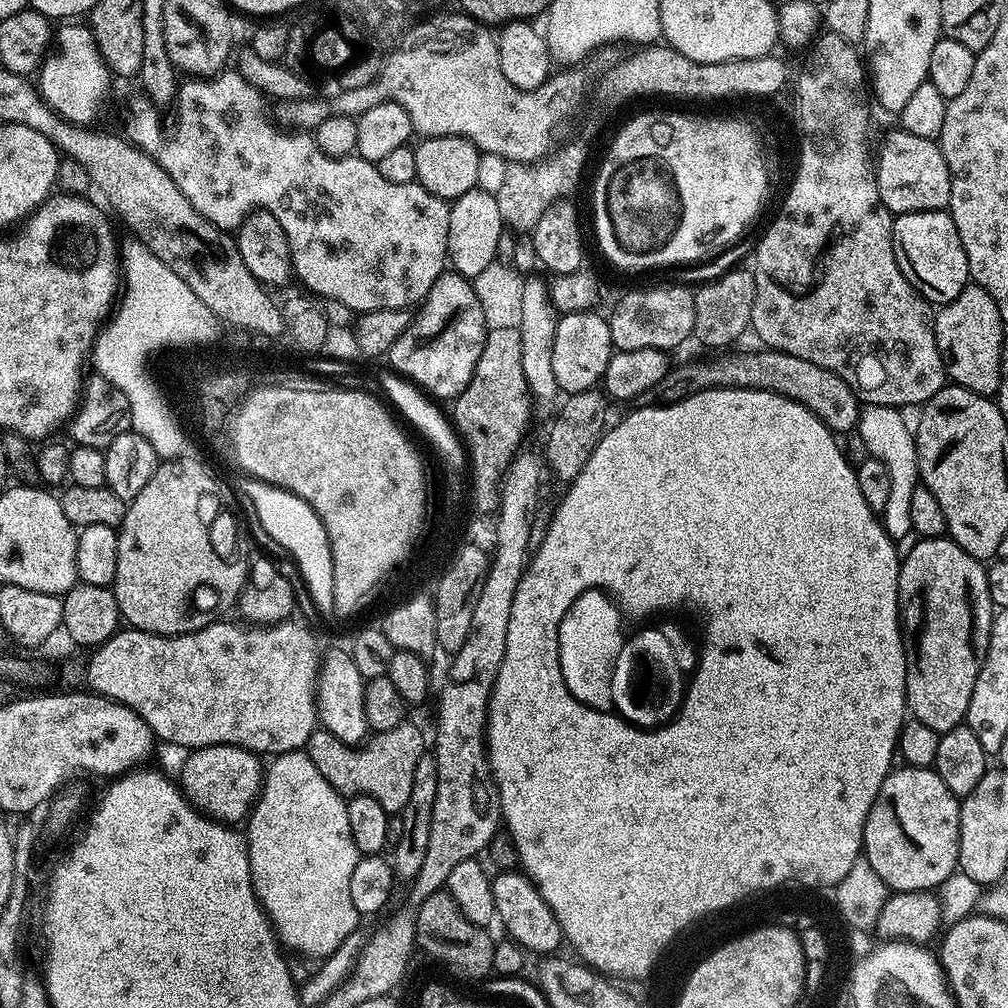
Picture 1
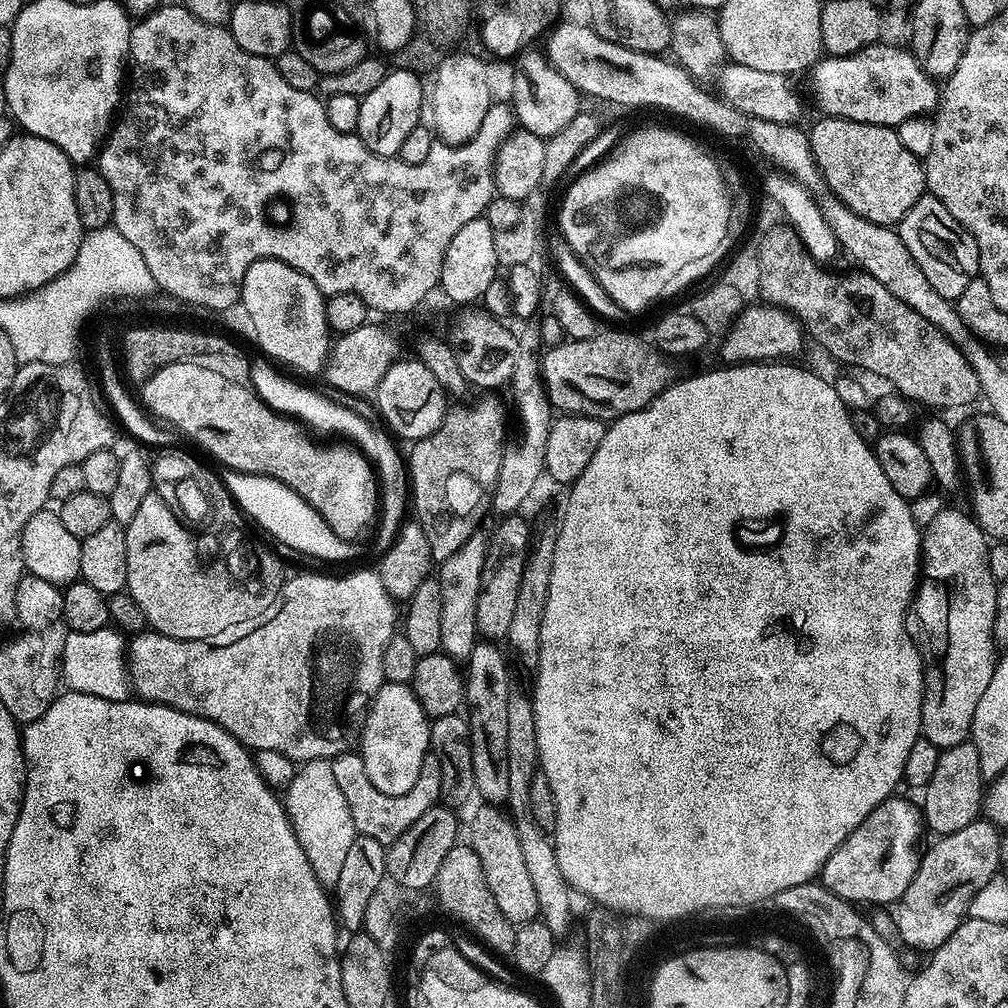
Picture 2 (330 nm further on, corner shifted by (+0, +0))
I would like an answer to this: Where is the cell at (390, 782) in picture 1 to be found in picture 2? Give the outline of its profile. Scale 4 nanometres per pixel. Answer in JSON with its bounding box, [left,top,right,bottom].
[331,750,442,846]

